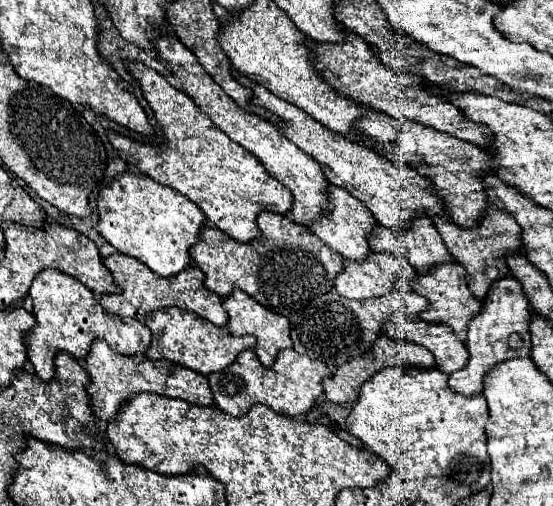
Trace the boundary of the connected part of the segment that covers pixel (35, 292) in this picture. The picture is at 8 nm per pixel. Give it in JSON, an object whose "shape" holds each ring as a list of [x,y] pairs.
{"shape":[[[57,270],[39,272],[29,288],[29,296],[33,300],[37,324],[25,340],[29,346],[29,360],[43,382],[51,382],[55,378],[55,356],[59,352],[67,352],[73,358],[83,360],[89,354],[91,342],[97,338],[105,340],[117,354],[143,354],[151,344],[151,330],[145,324],[133,318],[107,314],[95,294],[69,274]]]}

